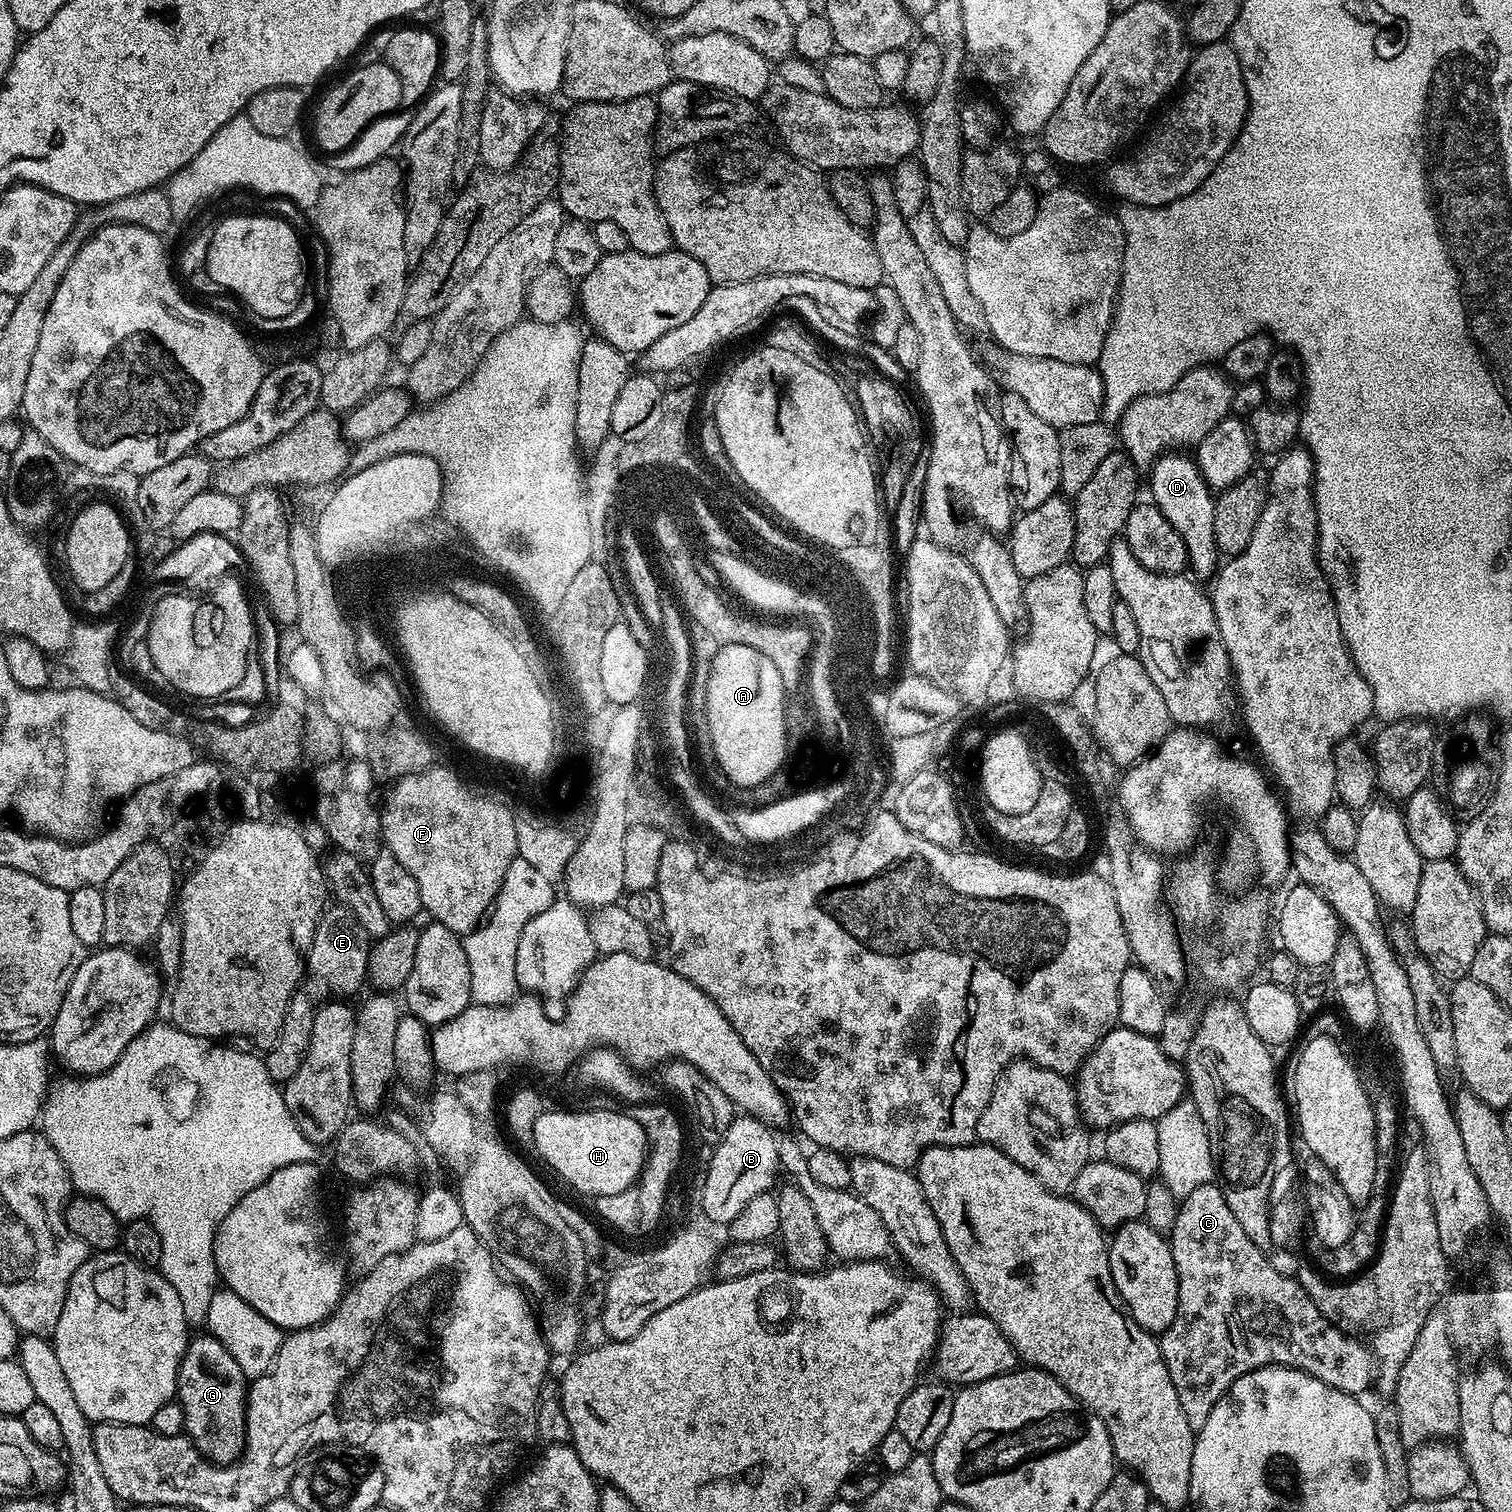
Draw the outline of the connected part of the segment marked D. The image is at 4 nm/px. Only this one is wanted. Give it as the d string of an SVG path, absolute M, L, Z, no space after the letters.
M1173 450L1158 457L1151 466L1148 476L1148 488L1152 491L1151 503L1166 518L1182 540L1188 555L1188 568L1191 575L1211 577L1218 568L1218 553L1214 542L1214 499L1213 489L1202 478L1195 459L1191 455Z

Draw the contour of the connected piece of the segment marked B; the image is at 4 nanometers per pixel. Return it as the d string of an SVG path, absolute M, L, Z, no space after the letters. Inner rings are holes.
M747 1114L733 1115L730 1126L715 1141L712 1156L706 1164L712 1167L705 1180L708 1188L702 1191L702 1213L713 1225L727 1226L739 1212L758 1194L769 1191L781 1171L778 1136L768 1125Z

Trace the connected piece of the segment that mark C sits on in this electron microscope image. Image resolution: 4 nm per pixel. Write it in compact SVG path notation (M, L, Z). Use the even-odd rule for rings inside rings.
M1219 1183L1198 1186L1179 1201L1170 1243L1174 1266L1178 1270L1178 1314L1174 1314L1174 1322L1159 1333L1158 1339L1170 1382L1174 1382L1178 1394L1178 1406L1182 1406L1182 1414L1186 1414L1186 1422L1190 1422L1193 1432L1200 1432L1202 1426L1206 1426L1210 1410L1214 1410L1235 1380L1255 1368L1267 1368L1269 1364L1300 1368L1326 1382L1326 1386L1334 1386L1357 1398L1363 1397L1363 1392L1375 1385L1378 1365L1371 1347L1363 1339L1355 1340L1342 1329L1335 1328L1332 1325L1335 1323L1314 1306L1310 1294L1302 1290L1295 1276L1283 1276L1270 1266L1265 1252L1246 1238L1246 1230L1242 1230L1230 1206L1226 1206Z

